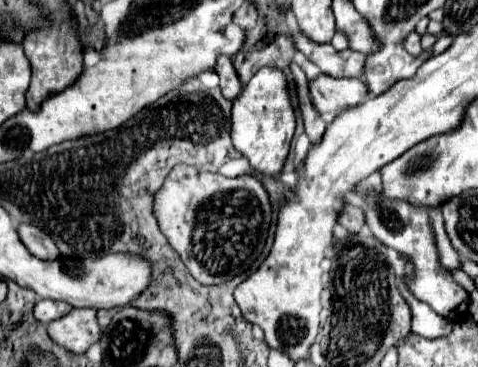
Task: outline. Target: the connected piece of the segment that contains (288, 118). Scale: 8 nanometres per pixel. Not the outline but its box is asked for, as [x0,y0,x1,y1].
[231,67,295,177]

